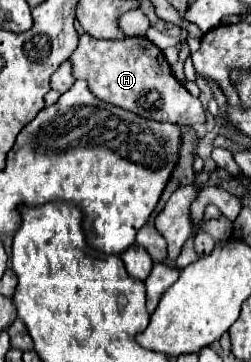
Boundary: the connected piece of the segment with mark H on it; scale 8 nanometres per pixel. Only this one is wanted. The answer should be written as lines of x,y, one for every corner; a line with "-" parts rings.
88,34
80,36
78,48
70,56
74,76
86,80
90,92
114,106
130,110
142,118
172,122
178,126
194,126
206,122
206,110
198,98
194,98
182,82
174,76
162,50
148,38
124,38
124,40
96,40

